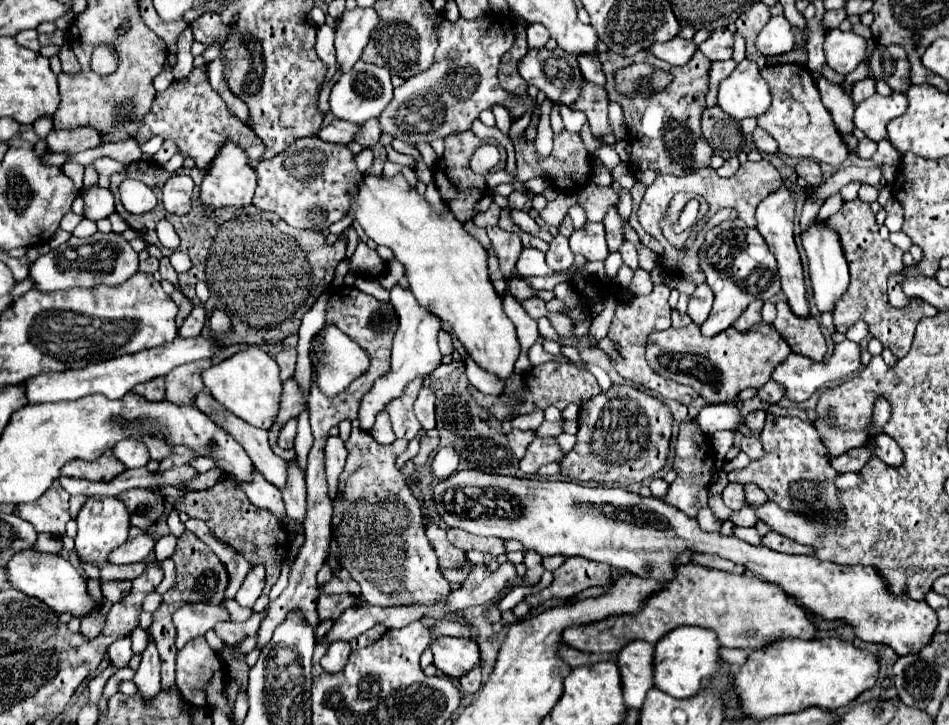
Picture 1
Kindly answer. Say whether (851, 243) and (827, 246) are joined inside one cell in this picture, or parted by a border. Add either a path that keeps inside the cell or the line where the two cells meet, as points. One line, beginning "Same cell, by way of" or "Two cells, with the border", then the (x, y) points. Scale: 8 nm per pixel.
Two cells, with the border (824, 222), (826, 227), (831, 228), (831, 230), (837, 233), (838, 241), (847, 259), (850, 272), (850, 286), (832, 313)

